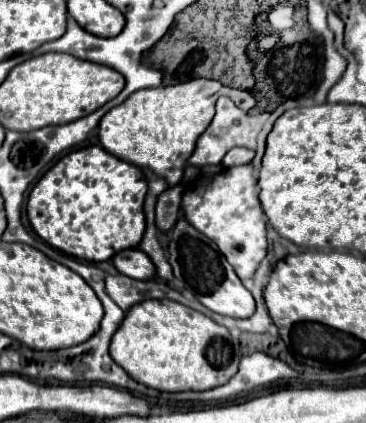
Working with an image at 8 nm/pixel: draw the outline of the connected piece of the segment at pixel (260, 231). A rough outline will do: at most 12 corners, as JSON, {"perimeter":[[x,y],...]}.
{"perimeter":[[252,164],[196,180],[186,220],[240,280],[266,256]]}

